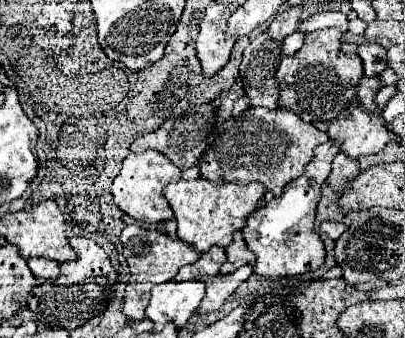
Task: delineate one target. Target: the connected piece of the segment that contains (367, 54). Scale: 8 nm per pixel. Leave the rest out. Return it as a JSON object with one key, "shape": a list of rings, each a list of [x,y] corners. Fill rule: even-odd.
{"shape":[[[363,43],[363,45],[359,45],[357,55],[363,61],[365,77],[375,77],[375,75],[379,75],[379,73],[383,73],[387,69],[385,47],[381,47],[379,43]]]}

